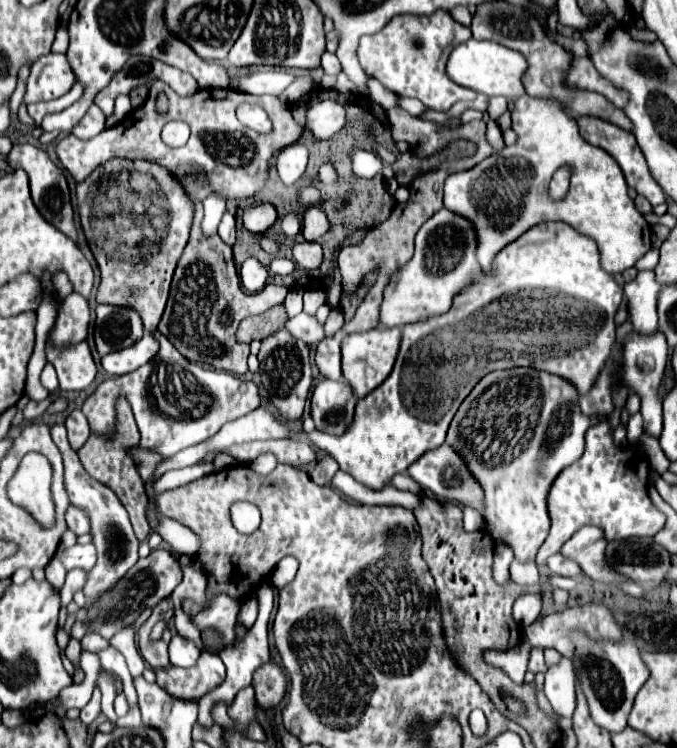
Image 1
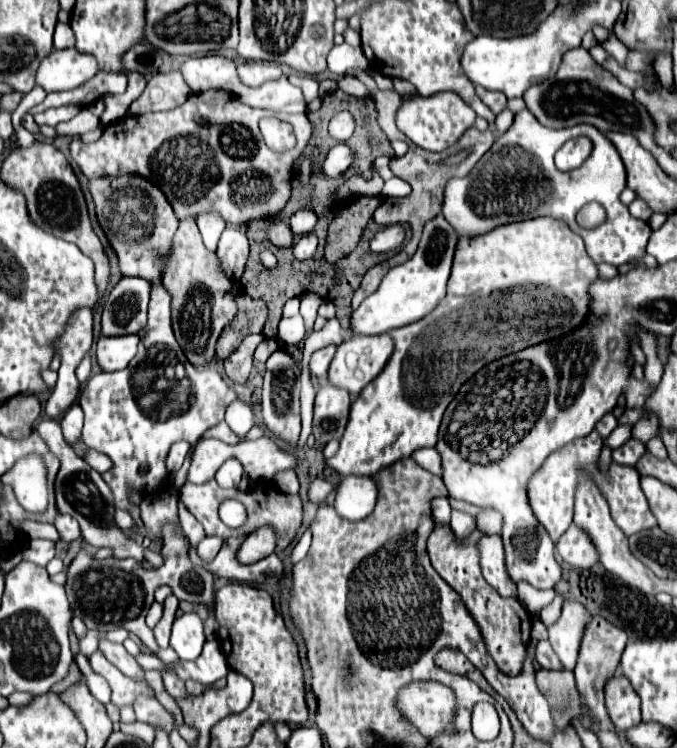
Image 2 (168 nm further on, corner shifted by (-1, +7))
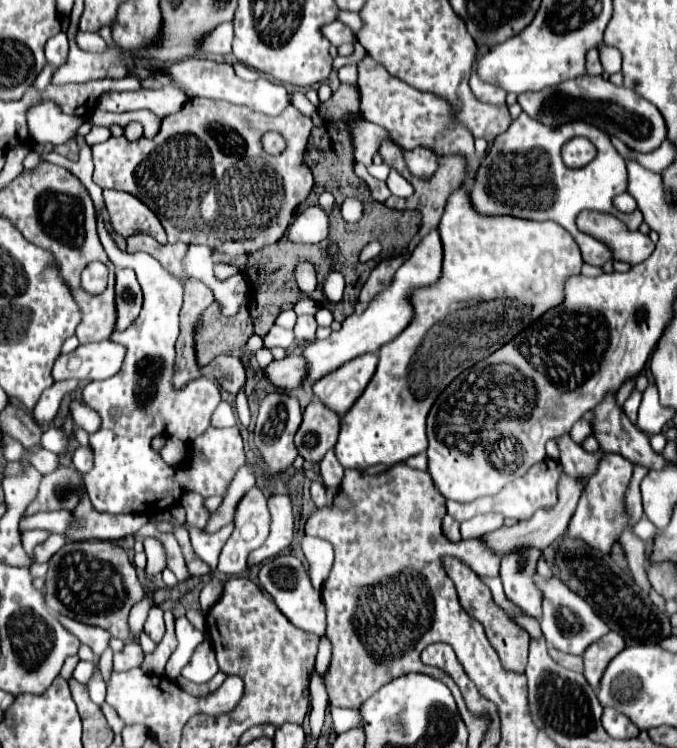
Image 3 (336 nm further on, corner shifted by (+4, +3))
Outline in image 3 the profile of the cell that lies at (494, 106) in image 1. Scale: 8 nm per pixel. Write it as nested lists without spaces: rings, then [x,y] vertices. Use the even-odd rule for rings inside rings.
[[[475,71],[471,73],[469,85],[471,85],[473,95],[475,95],[479,101],[489,103],[489,105],[505,105],[507,93],[501,91],[501,89],[497,89],[497,87],[489,87],[487,83],[481,83],[481,79],[477,79],[477,73],[475,73]]]

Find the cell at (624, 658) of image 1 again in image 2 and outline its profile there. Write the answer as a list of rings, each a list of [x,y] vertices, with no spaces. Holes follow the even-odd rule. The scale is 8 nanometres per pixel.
[[[616,675],[606,685],[606,707],[616,729],[630,729],[640,723],[640,701],[630,681]]]

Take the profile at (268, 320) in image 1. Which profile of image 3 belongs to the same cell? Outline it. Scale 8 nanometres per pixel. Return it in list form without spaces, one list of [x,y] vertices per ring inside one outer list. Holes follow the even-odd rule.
[[[213,303],[205,315],[201,329],[197,331],[197,357],[201,367],[209,365],[217,355],[239,355],[241,345],[253,335],[253,319],[247,307],[241,307],[237,315],[225,317],[219,303]]]

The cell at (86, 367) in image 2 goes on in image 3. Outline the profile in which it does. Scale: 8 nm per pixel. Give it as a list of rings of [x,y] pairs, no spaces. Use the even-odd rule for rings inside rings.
[[[65,379],[65,381],[57,381],[57,383],[53,383],[53,385],[41,395],[39,403],[37,403],[35,409],[33,409],[33,417],[35,417],[35,421],[41,423],[43,427],[47,427],[47,425],[55,419],[61,399],[63,399],[65,395],[73,393],[77,385],[79,385],[77,379]]]

